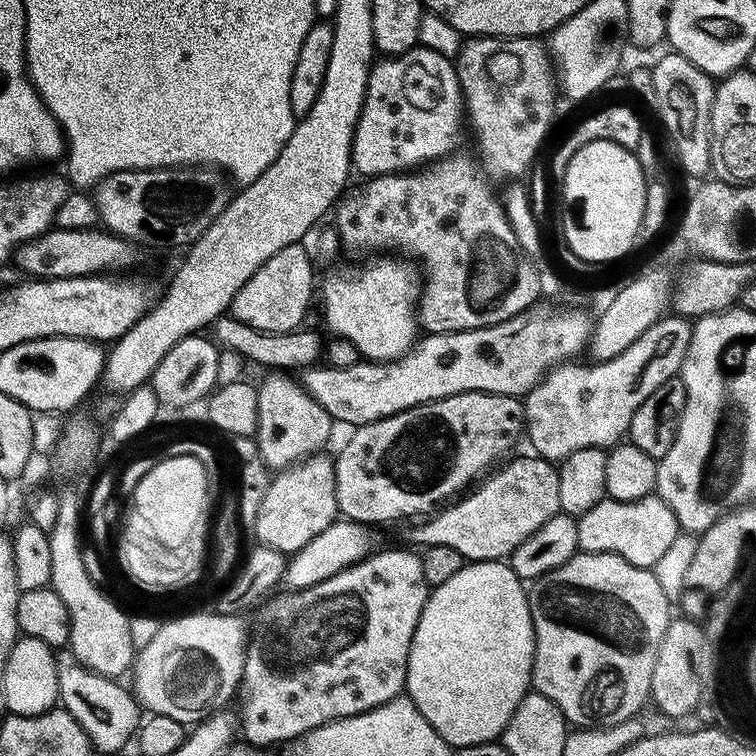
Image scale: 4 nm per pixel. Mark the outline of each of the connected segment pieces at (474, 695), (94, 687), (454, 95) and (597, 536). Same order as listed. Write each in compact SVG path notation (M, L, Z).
M477 560L465 563L464 568L458 570L458 574L454 574L454 578L448 579L447 582L442 582L442 586L433 588L428 593L428 601L422 610L420 621L414 630L414 638L410 646L406 695L409 700L414 702L414 706L418 706L422 718L426 718L426 722L430 722L430 726L434 726L436 733L453 749L499 741L503 737L504 727L510 722L514 710L518 710L518 702L522 702L524 695L530 691L535 649L536 635L532 625L530 596L526 591L525 585L514 574L511 563L499 560Z
M70 650L61 651L57 655L56 666L60 670L59 703L82 726L82 730L86 730L93 749L97 753L122 751L128 739L137 735L142 723L142 709L135 695L125 685L124 689L119 679L91 672L85 665L77 664L76 655Z
M413 46L406 52L389 55L381 64L373 63L368 76L360 120L352 129L352 167L361 172L361 177L371 178L407 172L433 160L442 160L457 151L460 124L462 128L465 120L464 95L460 93L456 66L445 53L431 46Z
M655 494L634 502L606 498L579 516L576 525L581 552L618 554L634 566L650 569L655 567L662 554L673 545L674 538L682 532L680 523L674 518L674 510L670 510L670 506L666 506L666 502Z

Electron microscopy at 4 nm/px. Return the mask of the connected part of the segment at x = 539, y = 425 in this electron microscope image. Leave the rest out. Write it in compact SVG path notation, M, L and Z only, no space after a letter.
M675 314L661 317L659 322L646 333L639 335L622 352L608 361L589 364L579 368L576 362L565 362L553 369L547 380L541 381L523 397L526 440L533 444L535 455L541 460L559 462L576 450L603 448L605 450L621 443L627 437L630 418L634 412L660 386L673 379L684 364L686 350L692 337L692 324L689 319Z

